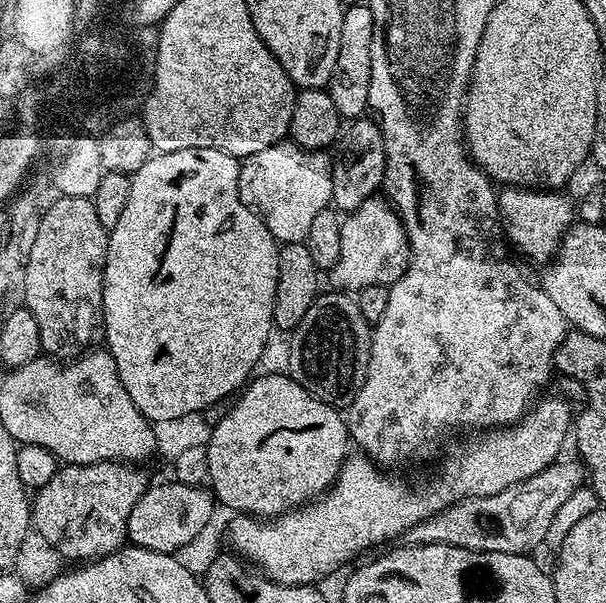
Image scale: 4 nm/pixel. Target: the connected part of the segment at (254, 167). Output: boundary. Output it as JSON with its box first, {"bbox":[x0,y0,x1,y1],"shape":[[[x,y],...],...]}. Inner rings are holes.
{"bbox":[237,140,333,244],"shape":[[[282,140],[244,159],[240,167],[237,195],[248,210],[260,216],[279,244],[304,242],[313,217],[333,201],[333,163],[328,153],[305,150],[292,140]]]}

